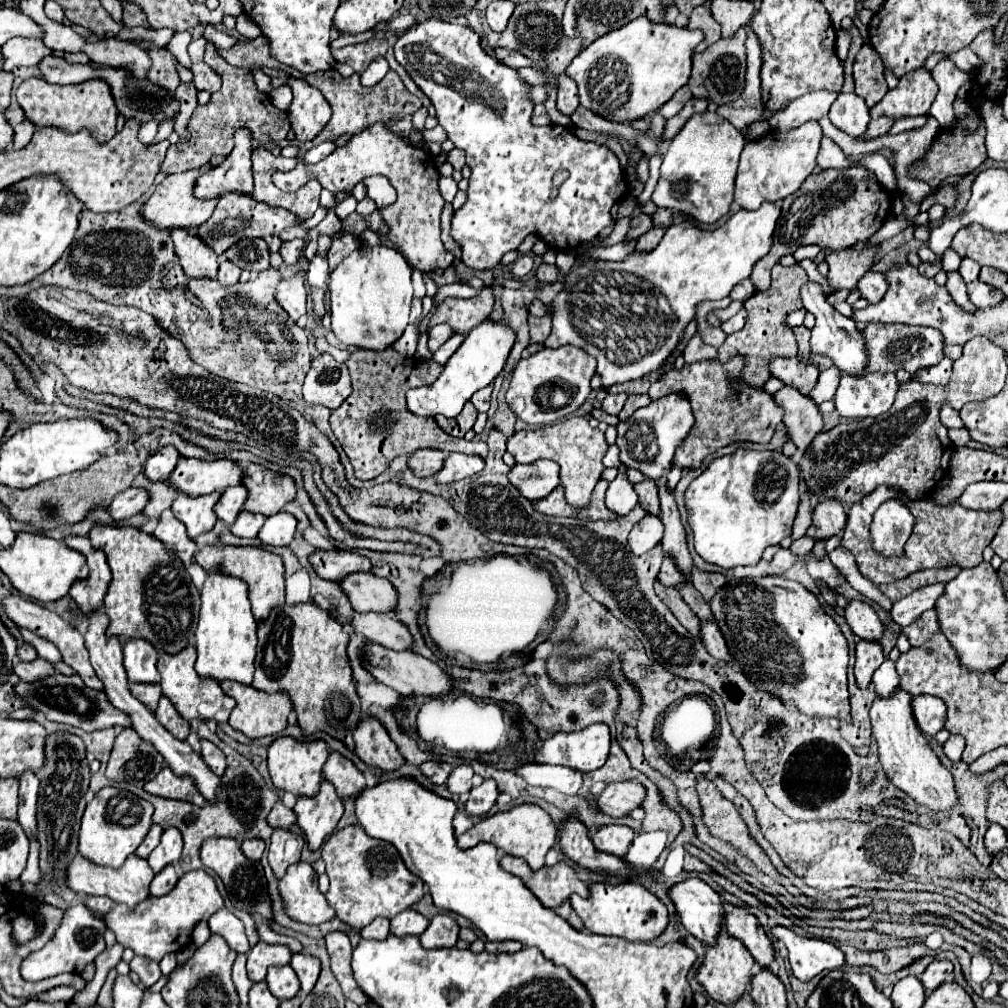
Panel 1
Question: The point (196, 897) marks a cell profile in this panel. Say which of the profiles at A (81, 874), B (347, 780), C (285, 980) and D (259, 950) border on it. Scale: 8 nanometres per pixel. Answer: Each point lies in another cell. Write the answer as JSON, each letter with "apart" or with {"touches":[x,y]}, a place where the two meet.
{"A":{"touches":[129,905]},"B":"apart","C":"apart","D":"apart"}

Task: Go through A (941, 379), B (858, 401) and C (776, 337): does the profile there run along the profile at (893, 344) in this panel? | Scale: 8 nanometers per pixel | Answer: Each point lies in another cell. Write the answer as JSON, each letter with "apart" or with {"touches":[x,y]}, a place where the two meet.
{"A":{"touches":[929,367]},"B":{"touches":[873,372]},"C":"apart"}

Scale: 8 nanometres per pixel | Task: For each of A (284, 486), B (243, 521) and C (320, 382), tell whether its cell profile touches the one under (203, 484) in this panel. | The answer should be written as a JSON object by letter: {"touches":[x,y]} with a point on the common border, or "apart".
{"A":{"touches":[242,474]},"B":"apart","C":"apart"}

